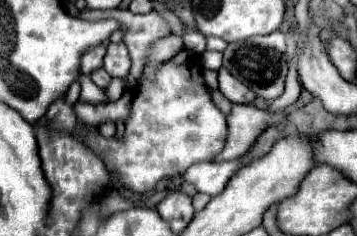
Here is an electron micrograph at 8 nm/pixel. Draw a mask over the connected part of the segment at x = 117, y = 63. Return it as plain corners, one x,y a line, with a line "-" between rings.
114,43
108,45
108,53
104,57
104,69
112,75
112,77
126,77
128,69
130,69
130,55
128,49
124,47
124,43

